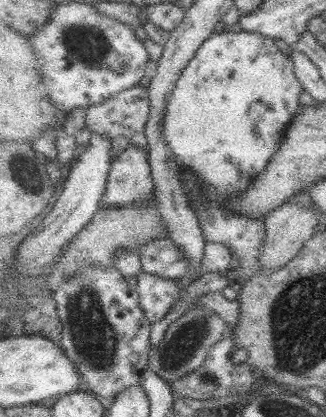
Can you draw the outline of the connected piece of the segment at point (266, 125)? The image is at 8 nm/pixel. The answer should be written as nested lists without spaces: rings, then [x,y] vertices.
[[[244,30],[214,33],[183,70],[169,100],[168,112],[163,120],[168,147],[172,149],[177,162],[199,176],[201,182],[214,188],[218,200],[224,203],[228,194],[244,192],[244,188],[248,190],[254,178],[266,170],[272,156],[280,148],[286,128],[302,109],[302,92],[304,88],[296,76],[292,58],[280,52],[274,39],[259,32]]]

